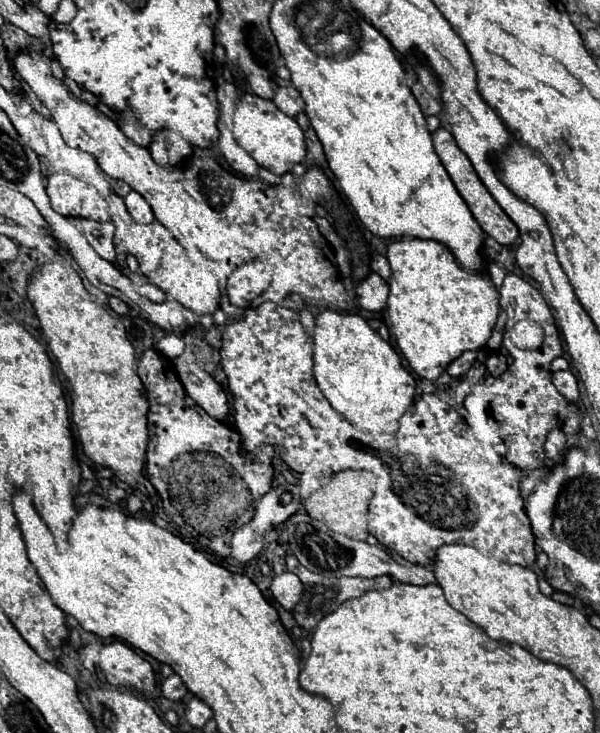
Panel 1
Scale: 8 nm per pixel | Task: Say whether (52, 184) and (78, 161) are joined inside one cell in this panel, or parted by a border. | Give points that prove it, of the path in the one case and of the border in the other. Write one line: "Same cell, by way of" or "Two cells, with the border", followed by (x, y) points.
Two cells, with the border (54, 172), (73, 174), (80, 178), (80, 180), (88, 182), (90, 186), (94, 186), (98, 192), (101, 192), (106, 197), (111, 217)

